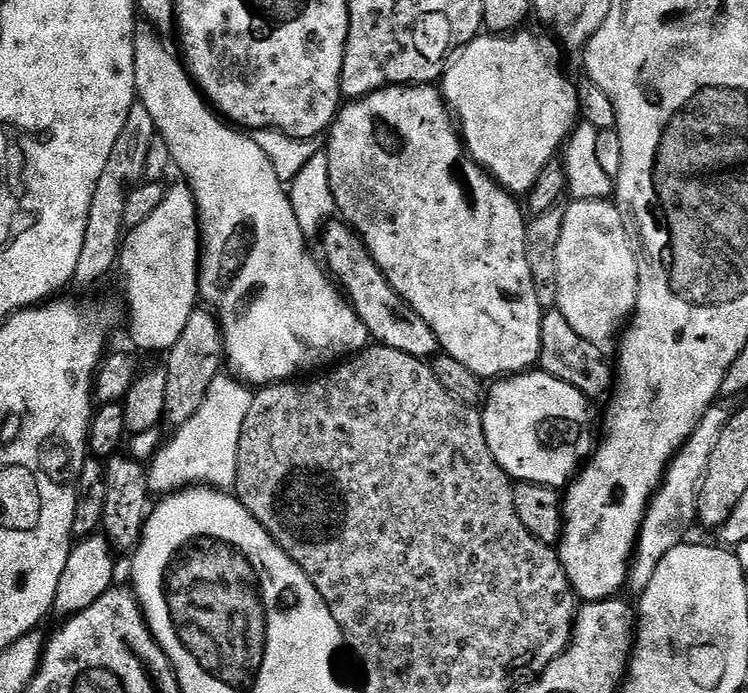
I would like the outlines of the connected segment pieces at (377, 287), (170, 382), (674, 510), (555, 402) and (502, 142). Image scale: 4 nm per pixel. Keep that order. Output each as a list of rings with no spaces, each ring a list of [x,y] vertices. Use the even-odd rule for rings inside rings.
[[[340,218],[329,220],[320,229],[319,240],[319,255],[322,257],[323,267],[342,289],[348,303],[358,314],[362,326],[366,326],[369,337],[375,343],[402,350],[402,354],[421,358],[437,355],[438,345],[434,338],[434,330],[430,330],[430,326],[426,326],[426,322],[422,322],[422,318],[418,318],[414,309],[396,293],[394,286],[390,286],[390,282],[374,262],[370,250],[365,246],[364,239],[349,224]]]
[[[198,308],[190,316],[178,342],[167,353],[165,368],[167,370],[166,390],[164,391],[163,419],[169,420],[172,426],[186,423],[202,406],[206,390],[216,375],[219,375],[224,364],[224,336],[220,323],[215,315],[204,308]]]
[[[715,404],[708,408],[695,430],[683,447],[676,452],[665,469],[665,478],[660,487],[653,493],[649,500],[647,514],[640,526],[637,536],[636,547],[633,549],[633,556],[629,563],[627,587],[639,594],[649,585],[650,579],[654,576],[657,564],[665,557],[670,550],[685,541],[685,536],[696,519],[696,494],[698,485],[703,479],[704,472],[708,468],[709,456],[717,445],[721,430],[724,429],[730,416],[731,409],[722,407],[722,404]]]
[[[539,370],[506,376],[493,384],[482,404],[490,454],[513,481],[563,489],[594,451],[588,397]]]
[[[517,30],[511,34],[481,34],[469,42],[465,48],[461,48],[449,59],[442,79],[439,81],[438,88],[444,98],[444,103],[448,105],[448,110],[454,117],[455,123],[458,125],[458,131],[464,141],[465,149],[472,161],[483,168],[493,180],[505,191],[513,194],[527,194],[534,186],[535,179],[538,174],[542,174],[542,170],[551,162],[554,157],[561,151],[562,145],[572,134],[572,129],[578,123],[580,116],[580,103],[578,102],[578,94],[573,77],[568,77],[566,73],[560,69],[560,54],[557,43],[550,39],[547,35],[539,36],[536,32],[524,32],[525,30]]]

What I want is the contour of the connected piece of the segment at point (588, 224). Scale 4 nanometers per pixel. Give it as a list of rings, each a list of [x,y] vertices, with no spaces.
[[[608,198],[572,200],[569,208],[564,212],[564,221],[558,224],[558,235],[555,239],[555,307],[564,315],[566,322],[574,326],[579,336],[593,342],[605,342],[604,340],[610,339],[612,335],[615,337],[625,327],[626,321],[636,311],[636,295],[640,293],[638,282],[640,264],[634,251],[633,241],[632,244],[628,241],[628,228],[624,225],[625,213],[615,203],[612,205],[612,202]]]

